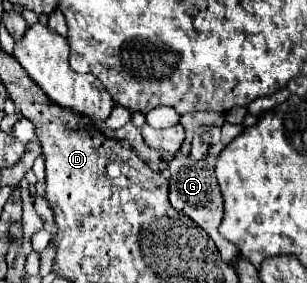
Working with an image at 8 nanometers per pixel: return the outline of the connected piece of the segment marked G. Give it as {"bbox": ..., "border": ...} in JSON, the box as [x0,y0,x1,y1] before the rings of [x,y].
{"bbox":[167,153,239,265],"border":[[[177,153],[167,165],[167,169],[171,173],[169,175],[169,201],[171,201],[173,209],[191,217],[201,229],[205,229],[207,235],[217,245],[217,249],[221,253],[221,259],[227,261],[229,265],[233,265],[233,261],[239,257],[239,249],[231,241],[223,239],[217,231],[217,227],[221,223],[221,217],[223,217],[223,197],[221,197],[213,167],[215,167],[215,157],[213,155],[205,161],[195,161],[195,159],[191,159],[183,153]]]}

